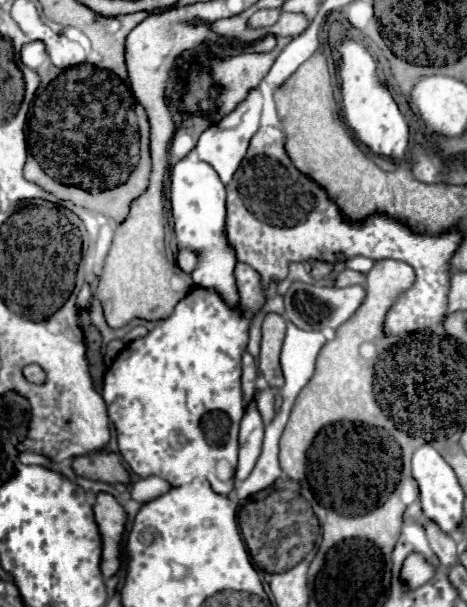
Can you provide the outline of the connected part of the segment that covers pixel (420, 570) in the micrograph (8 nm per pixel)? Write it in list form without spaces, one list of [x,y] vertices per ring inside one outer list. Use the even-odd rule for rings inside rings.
[[[412,552],[406,556],[402,570],[400,570],[400,582],[404,590],[416,590],[422,584],[426,584],[436,574],[436,568],[426,560],[422,552]]]

